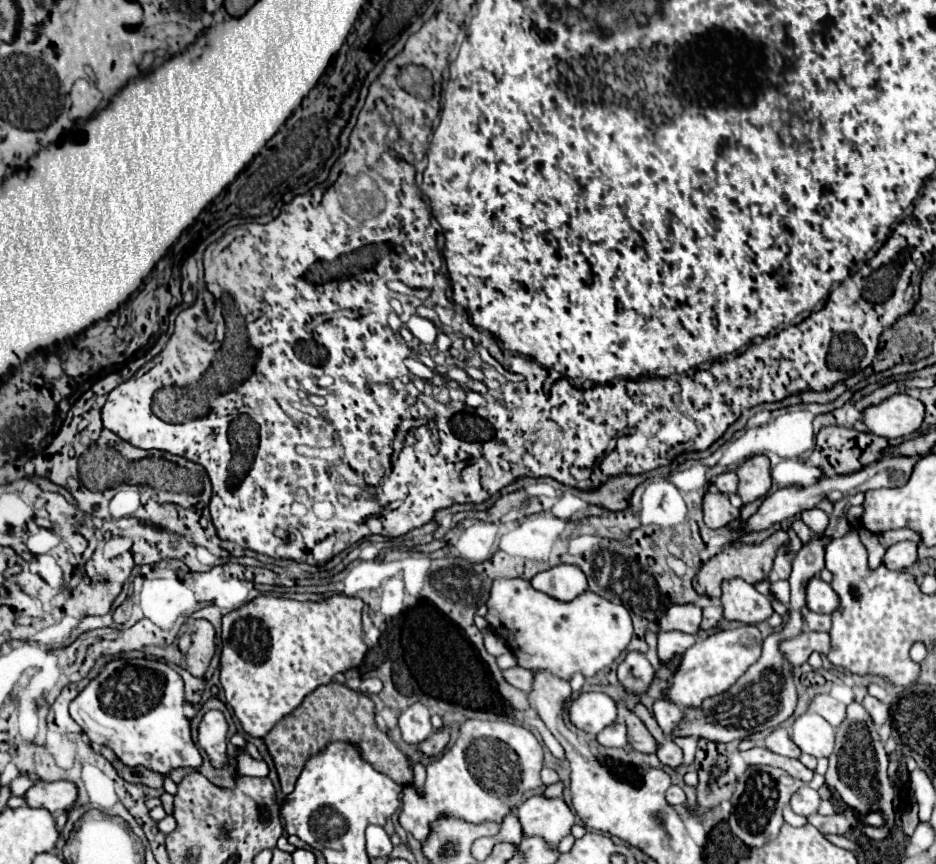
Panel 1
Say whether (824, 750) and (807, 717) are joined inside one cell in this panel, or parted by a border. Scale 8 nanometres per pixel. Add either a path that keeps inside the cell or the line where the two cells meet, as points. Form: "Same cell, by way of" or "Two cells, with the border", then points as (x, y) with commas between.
Same cell, by way of (815, 734)

